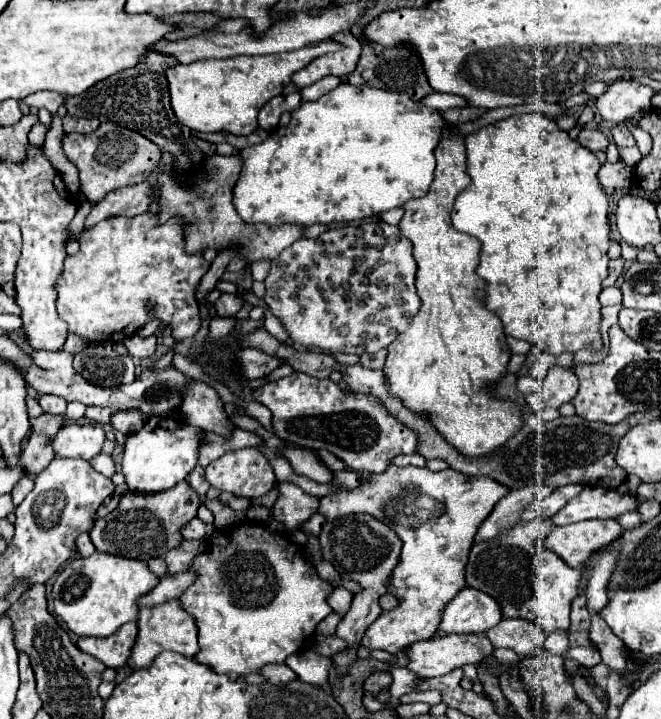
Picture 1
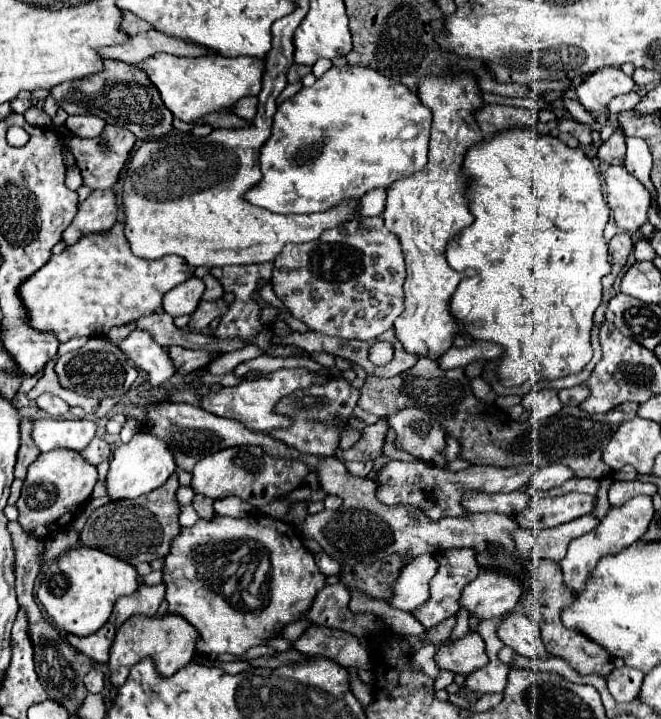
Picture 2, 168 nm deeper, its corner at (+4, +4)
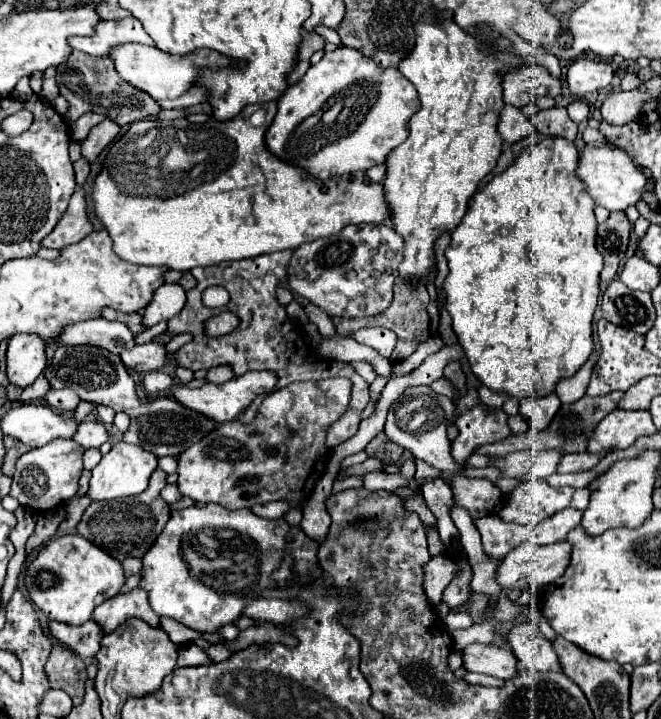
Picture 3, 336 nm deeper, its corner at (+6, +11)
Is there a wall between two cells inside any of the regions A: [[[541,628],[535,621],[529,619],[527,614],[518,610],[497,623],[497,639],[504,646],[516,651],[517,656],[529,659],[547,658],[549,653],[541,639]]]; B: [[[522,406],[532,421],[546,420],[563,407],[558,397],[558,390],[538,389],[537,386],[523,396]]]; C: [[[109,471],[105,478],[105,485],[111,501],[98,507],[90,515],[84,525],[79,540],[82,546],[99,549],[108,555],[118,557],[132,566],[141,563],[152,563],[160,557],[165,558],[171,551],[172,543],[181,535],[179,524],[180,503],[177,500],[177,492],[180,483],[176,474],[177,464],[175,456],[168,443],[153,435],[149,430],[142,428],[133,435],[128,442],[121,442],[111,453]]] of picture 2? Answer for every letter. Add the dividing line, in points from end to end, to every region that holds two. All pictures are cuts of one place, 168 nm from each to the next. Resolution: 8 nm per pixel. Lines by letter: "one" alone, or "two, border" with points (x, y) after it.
A: one
B: one
C: two, border (174, 471), (161, 486), (145, 494), (140, 494), (133, 498), (112, 500)

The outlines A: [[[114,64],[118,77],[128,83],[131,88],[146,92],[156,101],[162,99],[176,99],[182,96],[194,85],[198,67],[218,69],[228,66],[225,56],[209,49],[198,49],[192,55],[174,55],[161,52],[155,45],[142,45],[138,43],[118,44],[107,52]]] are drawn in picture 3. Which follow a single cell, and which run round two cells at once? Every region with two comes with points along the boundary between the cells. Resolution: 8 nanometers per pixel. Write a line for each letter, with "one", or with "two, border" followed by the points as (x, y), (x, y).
A: one

